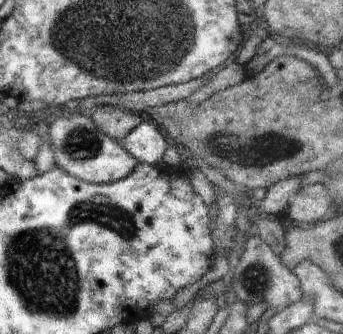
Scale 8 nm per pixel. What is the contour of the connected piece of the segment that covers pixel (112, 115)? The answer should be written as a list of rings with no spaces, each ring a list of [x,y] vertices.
[[[106,105],[96,107],[91,117],[98,130],[119,141],[128,136],[145,118],[139,113],[126,112]]]

